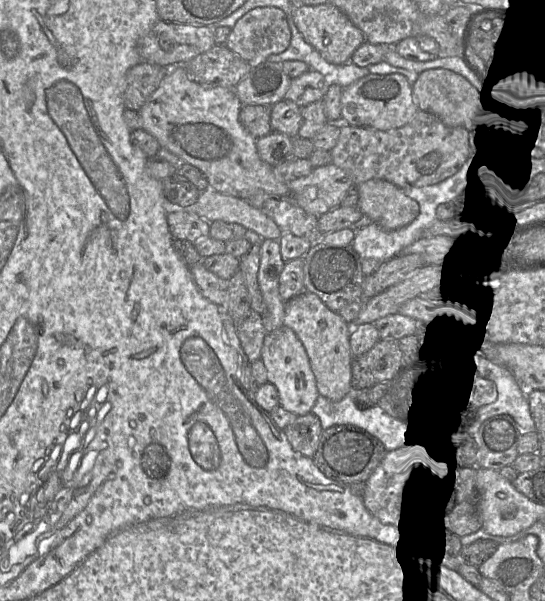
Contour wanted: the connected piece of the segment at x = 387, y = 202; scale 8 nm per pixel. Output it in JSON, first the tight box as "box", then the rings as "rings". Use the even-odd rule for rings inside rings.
{"box":[356,179,419,230],"rings":[[[371,179],[356,188],[359,211],[385,230],[403,228],[419,214],[418,203],[389,181]]]}

